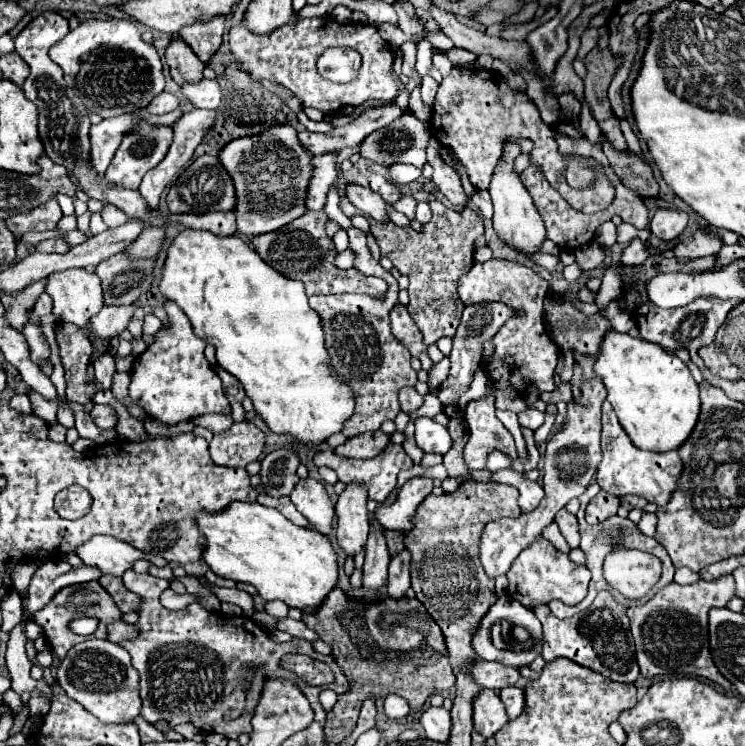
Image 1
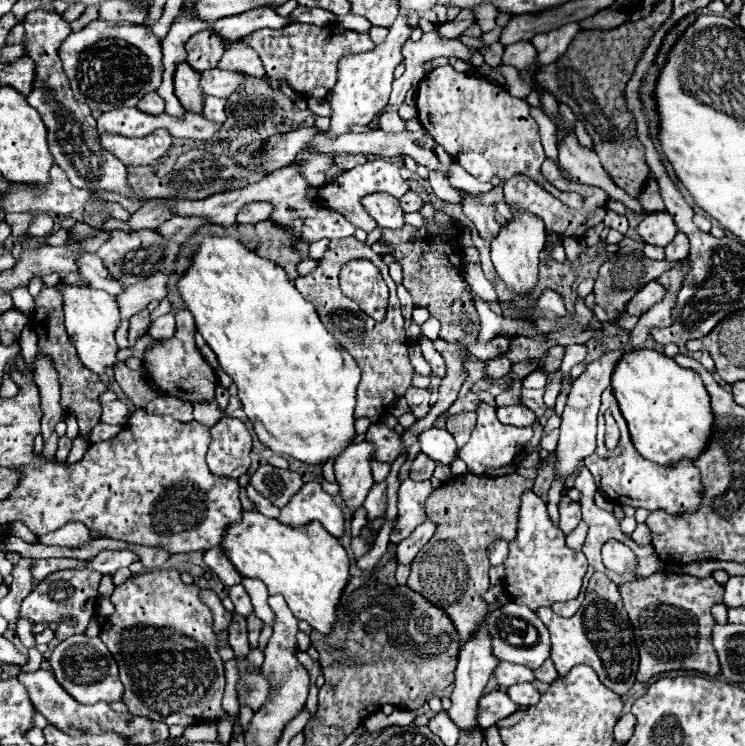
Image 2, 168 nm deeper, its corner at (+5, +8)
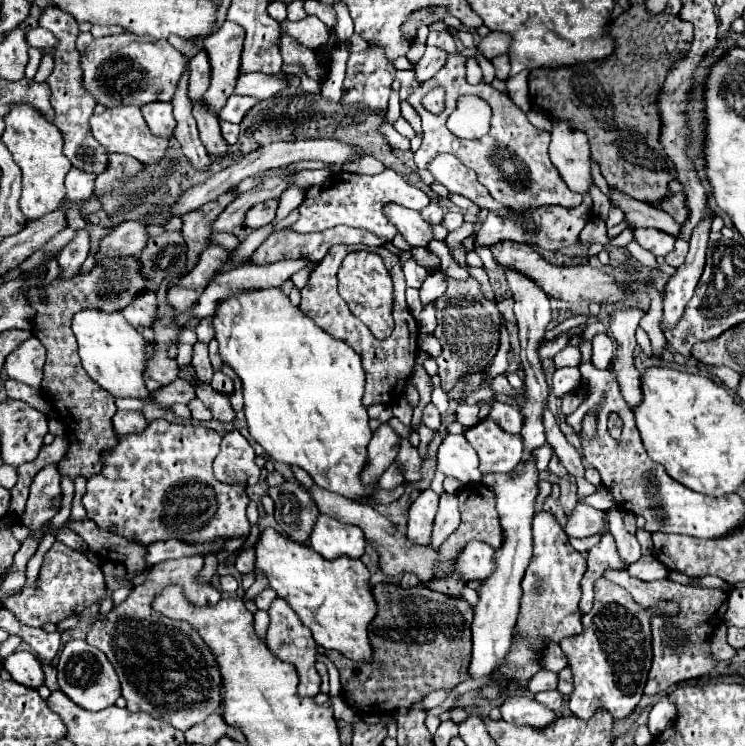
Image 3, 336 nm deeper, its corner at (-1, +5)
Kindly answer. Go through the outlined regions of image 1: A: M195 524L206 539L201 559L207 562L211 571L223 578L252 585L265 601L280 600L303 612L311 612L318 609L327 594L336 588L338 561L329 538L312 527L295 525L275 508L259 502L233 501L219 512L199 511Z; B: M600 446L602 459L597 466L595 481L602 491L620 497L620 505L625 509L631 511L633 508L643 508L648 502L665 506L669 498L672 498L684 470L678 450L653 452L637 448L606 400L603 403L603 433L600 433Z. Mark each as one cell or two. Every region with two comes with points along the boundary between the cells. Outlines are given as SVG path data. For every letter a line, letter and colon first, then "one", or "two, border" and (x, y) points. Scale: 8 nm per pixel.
A: one
B: two, border (619, 496), (628, 493), (638, 494), (647, 502)

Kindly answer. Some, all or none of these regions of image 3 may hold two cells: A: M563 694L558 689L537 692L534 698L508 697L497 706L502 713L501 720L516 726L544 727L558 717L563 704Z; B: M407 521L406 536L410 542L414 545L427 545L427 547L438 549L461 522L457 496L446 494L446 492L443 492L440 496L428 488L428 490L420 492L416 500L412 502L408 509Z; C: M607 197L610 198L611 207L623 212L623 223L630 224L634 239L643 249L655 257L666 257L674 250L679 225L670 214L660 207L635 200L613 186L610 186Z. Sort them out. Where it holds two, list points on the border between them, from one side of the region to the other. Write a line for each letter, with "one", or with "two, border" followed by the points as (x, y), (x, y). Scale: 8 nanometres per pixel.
A: two, border (533, 699), (545, 706), (557, 712)
B: two, border (440, 496), (433, 520), (428, 544)
C: two, border (633, 229), (635, 227), (657, 227), (676, 237)

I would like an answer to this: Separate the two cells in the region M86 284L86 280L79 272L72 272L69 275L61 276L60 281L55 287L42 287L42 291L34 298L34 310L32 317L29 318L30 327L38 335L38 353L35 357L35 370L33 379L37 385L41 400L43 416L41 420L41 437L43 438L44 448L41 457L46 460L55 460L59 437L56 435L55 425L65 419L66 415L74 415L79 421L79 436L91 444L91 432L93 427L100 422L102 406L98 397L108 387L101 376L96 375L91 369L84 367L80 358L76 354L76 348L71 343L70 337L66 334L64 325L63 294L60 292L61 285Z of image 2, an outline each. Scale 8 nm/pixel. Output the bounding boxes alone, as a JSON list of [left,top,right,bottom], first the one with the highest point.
[[29,272,108,444],[33,355,66,460]]

